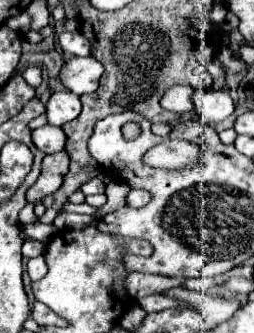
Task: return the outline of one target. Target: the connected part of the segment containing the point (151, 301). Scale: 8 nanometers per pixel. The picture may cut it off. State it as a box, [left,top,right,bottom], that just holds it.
[139,294,183,312]

